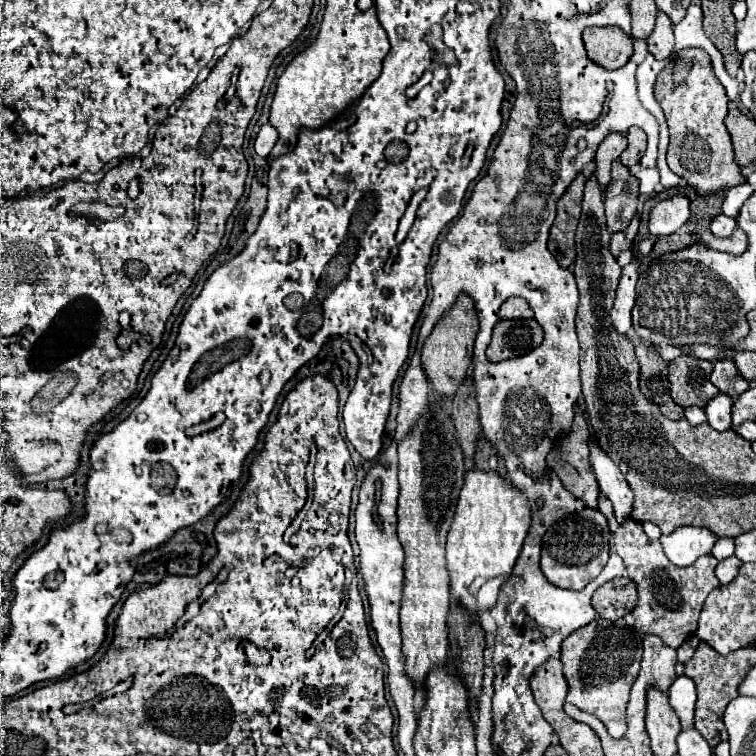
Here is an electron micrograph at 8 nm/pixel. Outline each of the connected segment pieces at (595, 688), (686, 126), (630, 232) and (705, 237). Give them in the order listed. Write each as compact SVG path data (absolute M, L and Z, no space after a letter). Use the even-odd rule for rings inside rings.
M594 618L590 624L578 628L562 642L562 664L568 680L566 702L598 716L608 728L612 738L626 734L626 704L630 688L638 676L642 660L642 638L640 632L628 626L624 620L602 620Z
M702 48L678 50L670 58L668 66L658 74L654 94L670 128L668 166L674 174L682 176L700 196L742 184L746 180L740 174L740 166L734 162L734 148L724 126L728 98L712 70L710 56L706 56ZM674 78L680 78L682 82L676 82Z
M634 216L634 220L630 222L630 226L628 226L626 230L612 234L612 240L610 240L610 252L612 252L614 258L618 258L620 252L632 248L634 240L636 240L634 236L638 234L638 224L640 224L640 216Z
M736 228L734 236L726 238L726 240L710 236L710 234L702 234L700 242L708 244L714 250L722 250L722 252L730 252L730 254L742 254L748 248L748 238L746 238L746 232L742 228Z

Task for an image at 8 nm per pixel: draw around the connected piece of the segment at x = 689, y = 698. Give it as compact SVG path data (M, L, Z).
M678 676L668 690L670 704L680 716L682 726L694 722L695 703L697 700L696 686L688 676Z

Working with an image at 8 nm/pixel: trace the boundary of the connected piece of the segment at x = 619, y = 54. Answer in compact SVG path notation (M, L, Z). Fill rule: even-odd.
M616 26L586 28L582 40L586 56L606 70L622 68L632 56L632 38Z

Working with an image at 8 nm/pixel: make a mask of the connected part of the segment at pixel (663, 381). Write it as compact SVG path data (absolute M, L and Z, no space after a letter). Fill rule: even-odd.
M646 344L636 346L636 356L640 360L640 390L650 400L656 402L664 416L670 420L680 420L684 410L674 404L670 396L668 382L668 362L664 362L656 352L646 348Z

